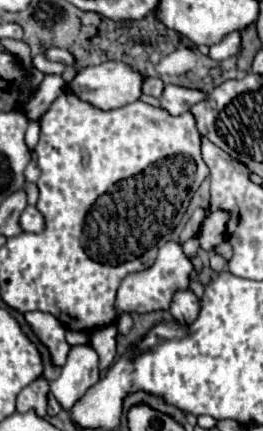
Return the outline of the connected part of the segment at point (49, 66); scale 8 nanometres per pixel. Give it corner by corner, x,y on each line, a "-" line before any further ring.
41,54
41,64
39,64
39,68
41,68
43,72
47,72
47,74
63,74
63,70
65,70
65,66
63,66
63,64
47,60
47,56
45,56
45,54

